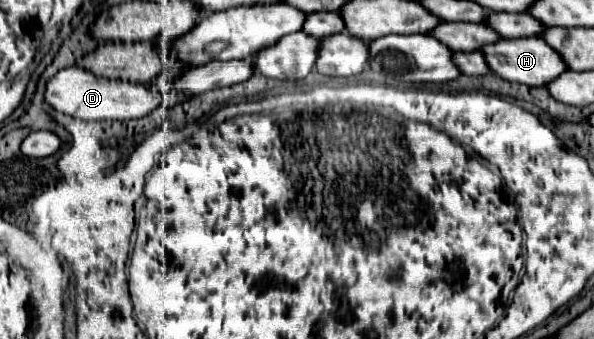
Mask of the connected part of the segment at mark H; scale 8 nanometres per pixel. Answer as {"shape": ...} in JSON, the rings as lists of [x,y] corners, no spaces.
{"shape":[[[502,39],[500,43],[484,47],[486,61],[490,69],[500,75],[506,81],[526,83],[530,87],[546,87],[554,79],[558,79],[564,71],[568,71],[568,65],[560,57],[556,49],[552,49],[544,39]]]}

